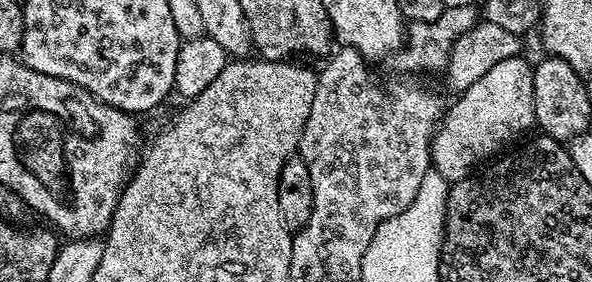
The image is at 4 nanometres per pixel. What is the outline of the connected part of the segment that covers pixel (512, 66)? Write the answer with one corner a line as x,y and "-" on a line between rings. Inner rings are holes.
519,57
500,61
498,65
492,65
492,69
488,69
488,73
484,73
484,77
472,81
472,85
461,88
459,95
462,96
451,107
449,104
445,108
434,132
434,139
430,142
430,161
433,170
439,171
451,184
466,178
481,164
478,163
481,159
489,160
491,157
497,156
503,150
501,147
505,143
512,142
517,135
522,135
529,127
535,126
534,69
531,60

